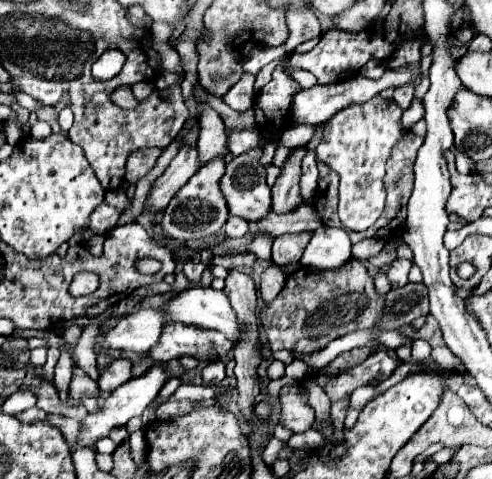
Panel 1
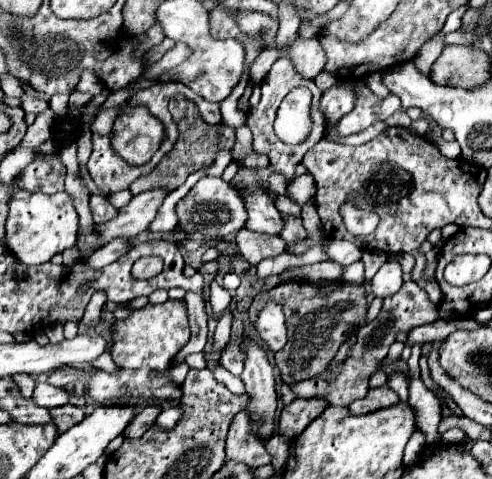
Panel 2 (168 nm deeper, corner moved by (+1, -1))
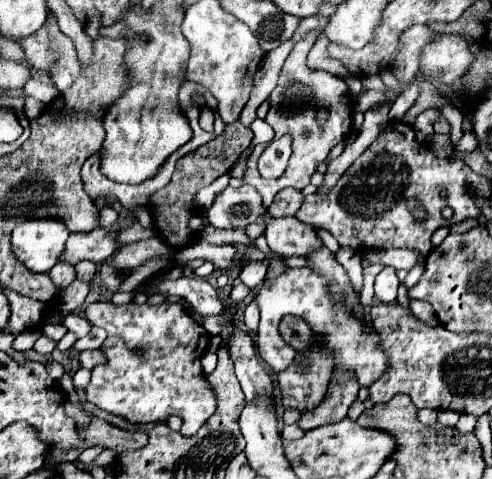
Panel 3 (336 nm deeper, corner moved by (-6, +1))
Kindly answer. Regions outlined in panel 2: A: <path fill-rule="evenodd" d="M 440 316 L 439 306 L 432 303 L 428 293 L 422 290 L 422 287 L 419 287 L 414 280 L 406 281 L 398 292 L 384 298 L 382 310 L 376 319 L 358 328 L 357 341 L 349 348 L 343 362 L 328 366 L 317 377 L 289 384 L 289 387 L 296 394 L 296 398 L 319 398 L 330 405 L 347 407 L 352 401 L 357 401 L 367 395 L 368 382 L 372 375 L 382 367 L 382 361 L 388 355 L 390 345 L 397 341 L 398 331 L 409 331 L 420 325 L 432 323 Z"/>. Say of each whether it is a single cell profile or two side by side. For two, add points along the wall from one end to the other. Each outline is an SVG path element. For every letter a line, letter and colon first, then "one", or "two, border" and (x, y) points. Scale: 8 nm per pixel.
A: one

